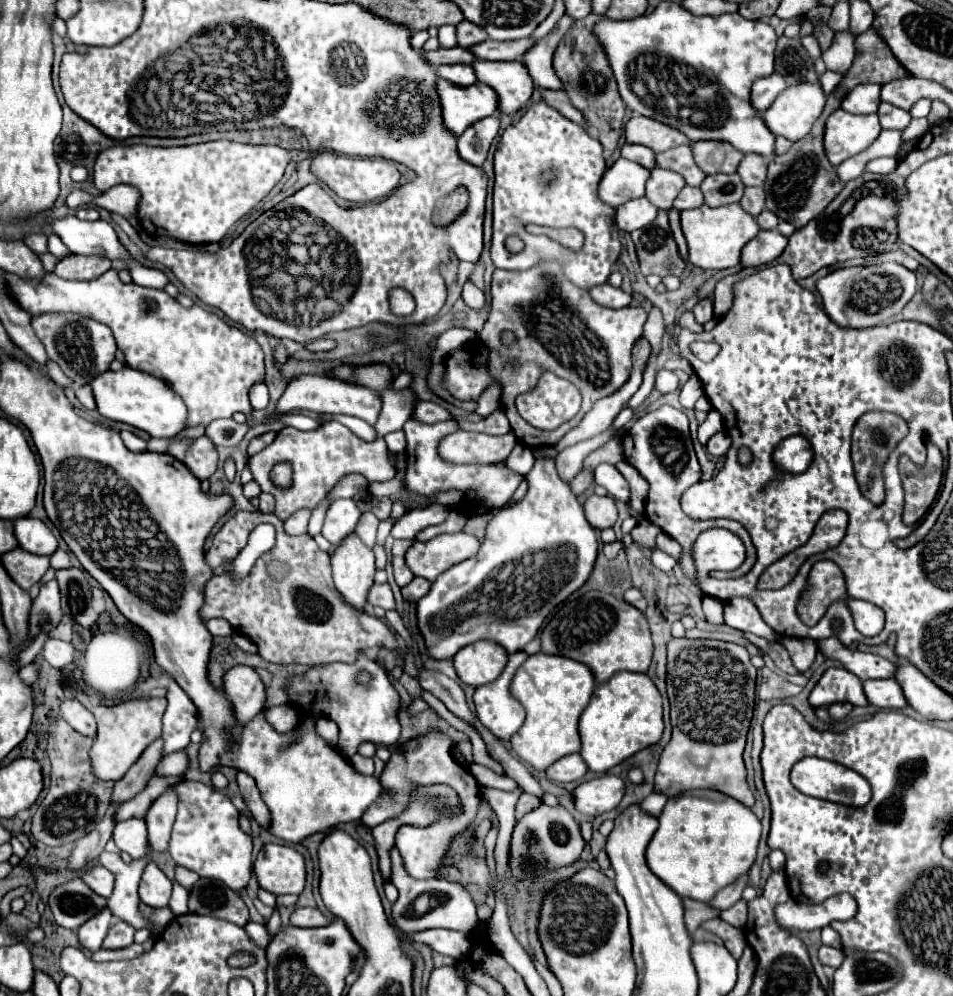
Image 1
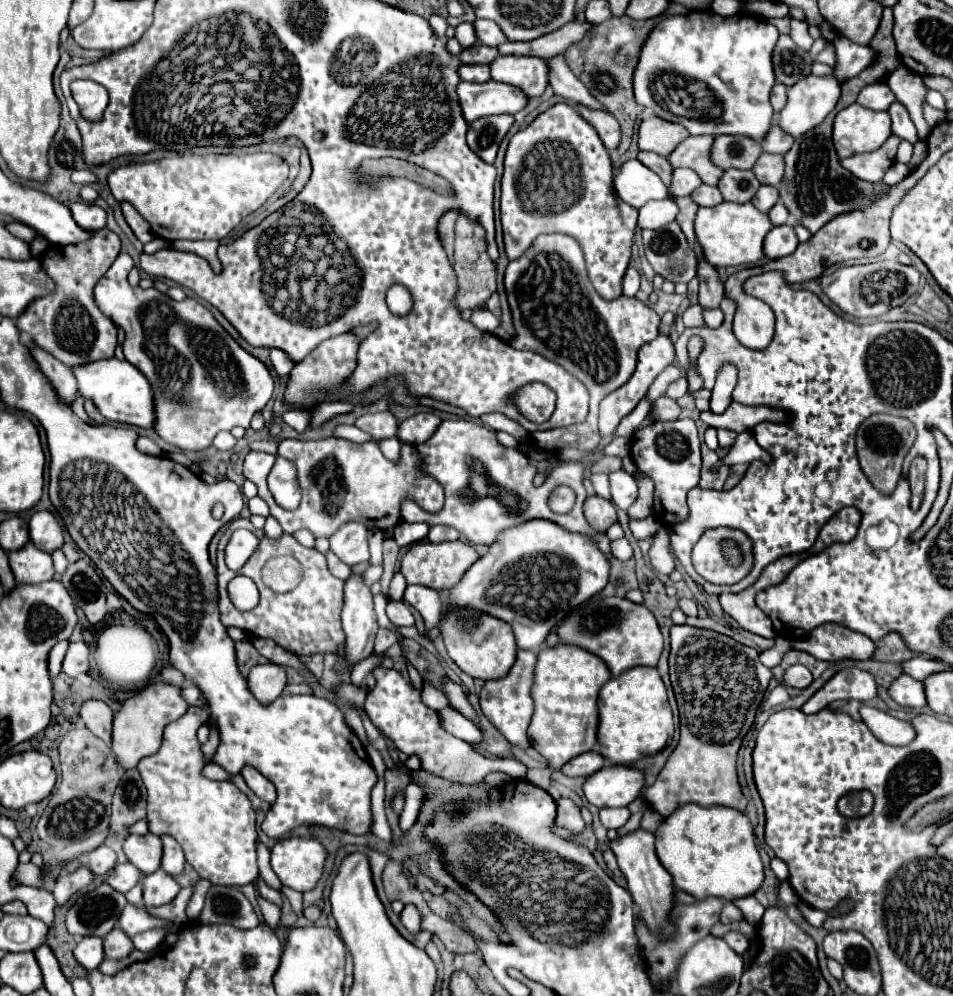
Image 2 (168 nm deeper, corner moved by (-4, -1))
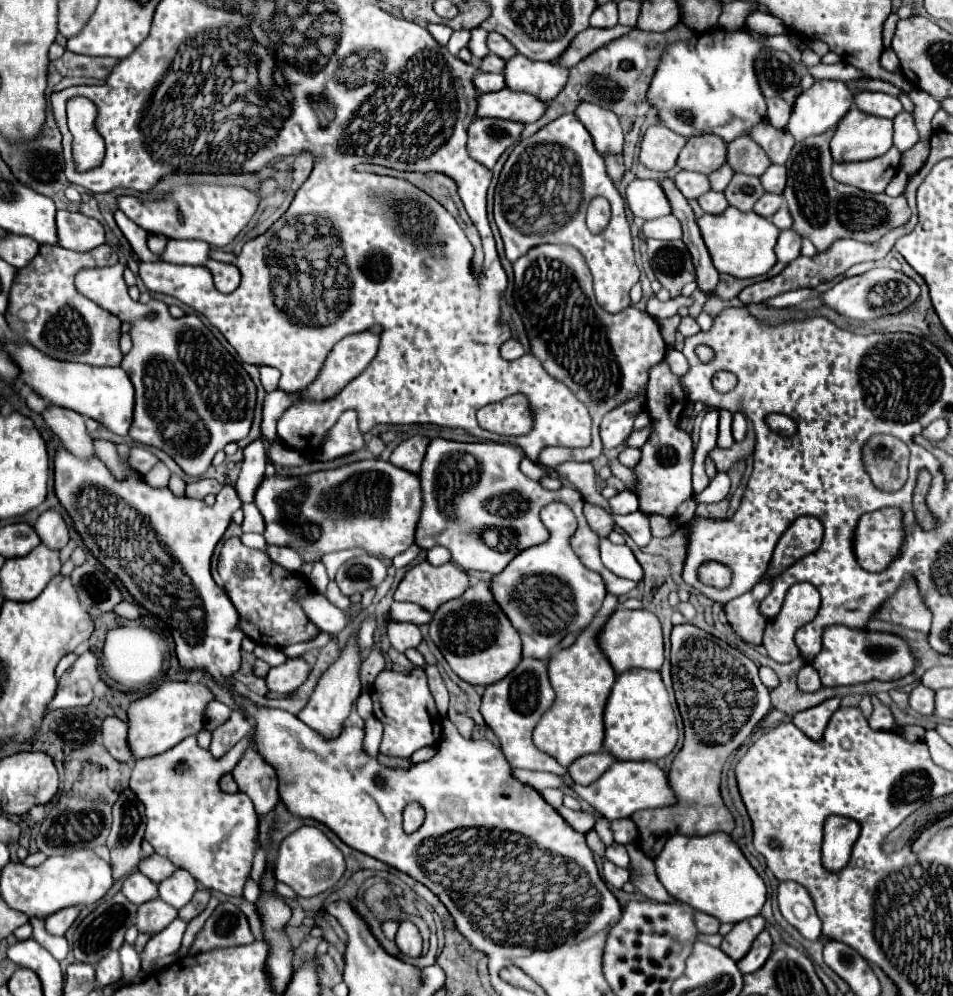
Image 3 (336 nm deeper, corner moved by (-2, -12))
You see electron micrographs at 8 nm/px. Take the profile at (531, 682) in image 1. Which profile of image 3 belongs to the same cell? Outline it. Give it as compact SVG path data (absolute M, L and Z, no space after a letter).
M606 595L602 609L596 613L592 623L578 635L576 643L568 649L560 649L548 661L550 683L556 691L554 705L542 715L540 723L534 729L534 745L546 753L550 753L560 765L570 765L582 755L602 751L604 741L604 705L616 681L616 673L598 645L600 629L606 625L608 617L618 607L618 595Z

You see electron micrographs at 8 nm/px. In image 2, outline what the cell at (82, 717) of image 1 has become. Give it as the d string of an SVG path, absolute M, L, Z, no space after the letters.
M88 700L80 708L80 720L82 724L102 738L106 744L110 744L110 734L112 734L112 710L102 702L102 700Z

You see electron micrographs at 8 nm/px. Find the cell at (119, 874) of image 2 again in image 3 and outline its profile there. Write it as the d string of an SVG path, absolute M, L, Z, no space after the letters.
M134 871L130 877L124 879L122 893L128 897L130 903L142 905L142 903L158 897L158 885L154 881L150 881L146 875L142 875L140 871Z

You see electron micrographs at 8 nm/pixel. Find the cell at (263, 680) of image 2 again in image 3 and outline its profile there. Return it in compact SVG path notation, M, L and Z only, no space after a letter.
M302 657L286 659L286 663L270 669L270 673L266 677L268 689L276 691L276 693L292 693L308 679L310 671L312 671L312 667Z

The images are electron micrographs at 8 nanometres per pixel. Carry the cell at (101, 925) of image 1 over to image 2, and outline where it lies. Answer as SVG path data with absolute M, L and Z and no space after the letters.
M84 936L76 950L74 950L76 960L86 968L86 970L94 970L100 966L100 962L104 960L104 946L102 940L98 936Z

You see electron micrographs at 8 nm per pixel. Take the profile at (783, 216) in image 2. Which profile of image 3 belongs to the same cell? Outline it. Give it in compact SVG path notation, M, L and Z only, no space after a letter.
M782 205L774 217L772 217L772 223L778 227L778 229L790 229L792 227L792 217L790 217L790 211L786 205Z

